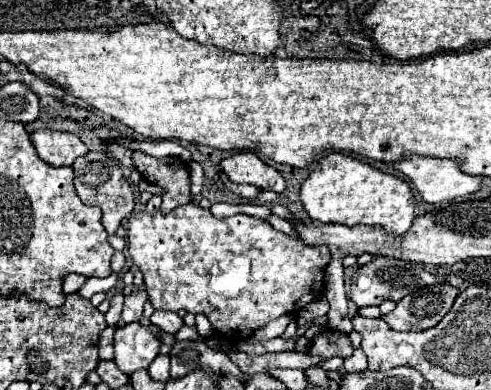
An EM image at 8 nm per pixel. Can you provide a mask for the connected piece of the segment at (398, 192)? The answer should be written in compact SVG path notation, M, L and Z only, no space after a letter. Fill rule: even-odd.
M328 153L318 161L310 177L302 183L300 201L306 213L320 223L382 225L388 233L402 235L410 229L416 213L416 201L410 185L404 179L382 173L372 165L344 153Z

